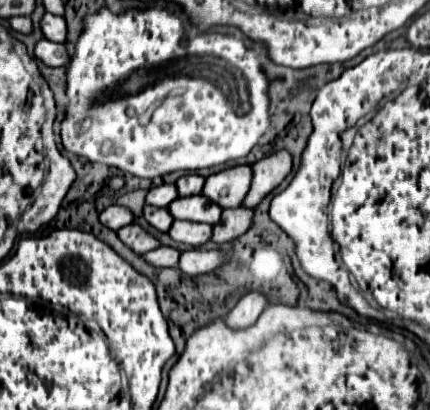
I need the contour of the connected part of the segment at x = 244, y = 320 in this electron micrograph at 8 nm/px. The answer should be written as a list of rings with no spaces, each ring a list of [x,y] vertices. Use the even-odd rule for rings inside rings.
[[[250,291],[236,303],[236,307],[224,319],[230,327],[244,329],[244,327],[250,327],[260,317],[266,305],[268,305],[266,295],[262,295],[260,291]]]

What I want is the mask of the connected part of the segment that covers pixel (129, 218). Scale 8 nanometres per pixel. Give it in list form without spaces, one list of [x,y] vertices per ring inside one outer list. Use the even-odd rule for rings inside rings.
[[[110,205],[100,213],[100,221],[102,221],[104,227],[118,231],[120,227],[134,221],[134,213],[128,207],[122,207],[122,205]]]

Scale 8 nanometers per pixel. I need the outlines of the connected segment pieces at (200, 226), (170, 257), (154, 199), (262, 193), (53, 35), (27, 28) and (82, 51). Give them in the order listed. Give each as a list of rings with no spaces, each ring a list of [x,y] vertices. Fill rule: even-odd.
[[[174,221],[170,227],[170,237],[174,241],[186,243],[190,247],[200,247],[204,245],[210,235],[212,235],[212,227],[206,223],[190,223],[190,221]]]
[[[158,247],[150,253],[144,255],[144,259],[154,265],[154,267],[176,267],[178,265],[178,259],[180,259],[180,251],[174,249],[174,247]]]
[[[174,183],[172,185],[160,185],[160,187],[150,189],[146,203],[156,205],[156,207],[168,207],[176,197],[178,197],[178,189],[174,187]]]
[[[286,149],[276,151],[256,161],[252,169],[254,169],[254,179],[250,193],[244,199],[244,207],[256,207],[270,191],[274,191],[286,179],[286,175],[292,171],[292,155]]]
[[[46,13],[42,17],[42,31],[46,35],[46,39],[54,41],[54,43],[64,43],[66,41],[66,21],[64,17],[56,17],[56,15],[50,15]]]
[[[14,17],[14,19],[10,19],[10,25],[12,25],[14,31],[20,31],[24,35],[32,33],[32,21],[30,21],[30,17]]]
[[[100,9],[98,13],[90,13],[84,19],[84,31],[76,43],[76,57],[72,57],[72,63],[68,67],[68,111],[66,119],[62,123],[62,143],[70,153],[82,155],[90,161],[104,163],[110,167],[118,167],[126,173],[132,173],[136,177],[152,179],[164,173],[172,171],[198,171],[204,167],[214,167],[222,165],[230,159],[238,159],[248,155],[248,151],[258,143],[262,133],[270,125],[270,113],[268,113],[268,79],[264,71],[260,69],[260,61],[256,57],[254,49],[246,49],[244,41],[232,37],[232,35],[208,35],[208,33],[198,33],[190,35],[190,39],[184,39],[184,25],[180,17],[168,13],[166,9],[146,9],[146,11],[126,11],[122,15],[114,15],[108,9]],[[84,119],[90,119],[90,127],[86,131],[80,129]]]

